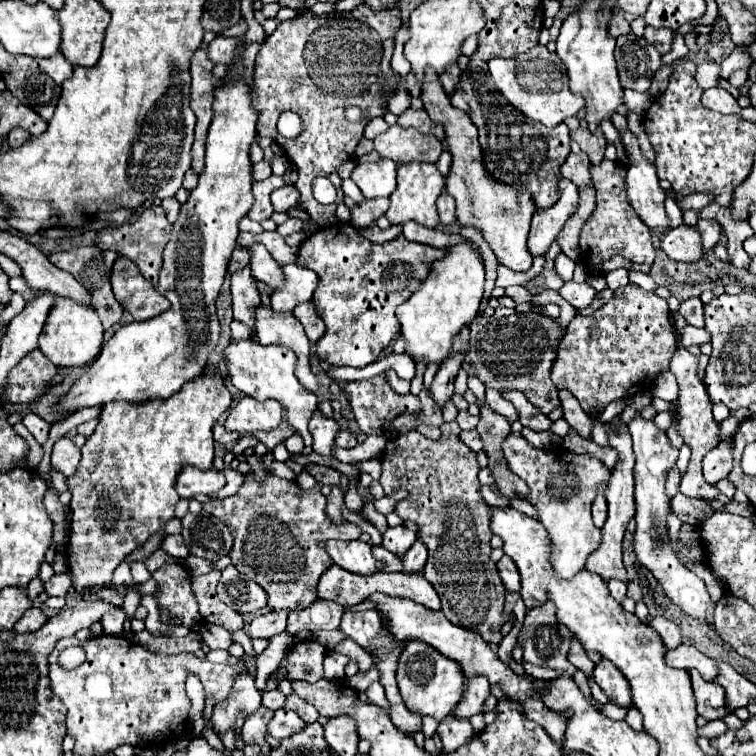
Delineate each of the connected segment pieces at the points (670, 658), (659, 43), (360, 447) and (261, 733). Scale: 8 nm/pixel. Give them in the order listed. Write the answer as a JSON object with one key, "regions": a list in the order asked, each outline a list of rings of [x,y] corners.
{"regions":[[[[681,644],[673,650],[667,650],[665,654],[665,662],[673,668],[683,668],[683,670],[691,670],[695,668],[705,680],[713,680],[715,678],[715,660],[707,658],[705,654],[701,654],[697,648],[691,648],[687,644]]],[[[647,26],[643,36],[645,36],[645,40],[647,40],[649,44],[653,44],[661,54],[669,52],[669,46],[671,46],[671,40],[673,40],[673,32],[671,32],[671,30],[667,30],[667,28],[655,30],[655,28]]],[[[370,435],[362,444],[358,444],[355,448],[345,449],[335,444],[333,446],[333,456],[343,463],[362,462],[381,454],[386,443],[387,440],[384,435]]],[[[259,708],[257,712],[249,714],[245,718],[245,724],[241,728],[241,740],[245,744],[259,744],[261,746],[261,752],[263,754],[269,754],[271,752],[271,746],[267,744],[267,724],[269,720],[273,718],[273,710],[269,708]]]]}

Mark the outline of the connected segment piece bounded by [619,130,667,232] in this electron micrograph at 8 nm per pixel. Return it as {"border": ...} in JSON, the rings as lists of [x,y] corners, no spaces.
{"border":[[[631,130],[619,132],[621,142],[629,156],[629,168],[627,168],[627,198],[639,218],[649,228],[663,228],[667,230],[667,216],[665,216],[665,192],[659,186],[657,168],[655,162],[647,160],[641,152],[639,138]]]}

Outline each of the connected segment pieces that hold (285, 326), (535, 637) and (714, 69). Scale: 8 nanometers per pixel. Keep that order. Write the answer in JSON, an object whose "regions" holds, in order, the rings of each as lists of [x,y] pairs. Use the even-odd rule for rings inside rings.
{"regions":[[[[263,306],[257,308],[257,340],[265,346],[285,346],[297,354],[297,378],[305,390],[311,394],[319,392],[317,376],[311,372],[309,366],[309,338],[295,320],[293,314],[275,314],[273,310],[267,310]]],[[[543,604],[543,606],[537,606],[537,608],[527,612],[523,628],[517,636],[517,646],[521,646],[525,662],[535,664],[535,666],[547,666],[551,670],[561,670],[561,672],[573,676],[577,668],[567,660],[569,638],[571,638],[569,628],[555,620],[555,606],[553,604]]],[[[703,62],[703,64],[699,64],[699,66],[697,66],[695,80],[697,80],[697,84],[699,84],[703,90],[707,90],[707,88],[715,86],[719,78],[721,78],[721,76],[719,76],[719,64]]]]}

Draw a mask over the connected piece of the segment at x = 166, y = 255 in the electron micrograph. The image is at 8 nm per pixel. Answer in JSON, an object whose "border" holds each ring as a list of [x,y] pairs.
{"border":[[[243,50],[235,52],[231,64],[227,64],[227,74],[221,78],[221,86],[215,88],[215,102],[213,102],[213,120],[207,134],[207,156],[205,168],[199,174],[199,184],[189,192],[189,200],[181,204],[181,212],[177,222],[171,228],[171,238],[163,252],[163,270],[159,276],[157,290],[171,300],[171,308],[157,318],[145,322],[131,322],[121,326],[109,342],[103,346],[99,358],[87,366],[85,374],[81,374],[75,384],[69,388],[67,394],[59,398],[53,406],[53,412],[63,418],[65,414],[75,414],[81,408],[95,408],[105,406],[109,402],[129,402],[129,404],[143,404],[147,400],[167,400],[177,394],[183,384],[199,378],[207,366],[209,354],[215,350],[219,342],[219,320],[215,314],[215,300],[221,290],[223,278],[227,274],[227,262],[237,246],[239,222],[247,216],[253,204],[253,164],[249,158],[249,148],[257,136],[257,120],[259,110],[253,106],[255,90],[247,84],[245,78],[245,64],[243,64]]]}

